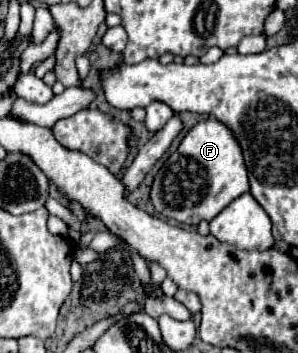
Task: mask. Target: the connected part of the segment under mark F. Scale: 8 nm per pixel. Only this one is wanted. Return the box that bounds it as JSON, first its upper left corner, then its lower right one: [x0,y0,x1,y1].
[150,118,248,226]

